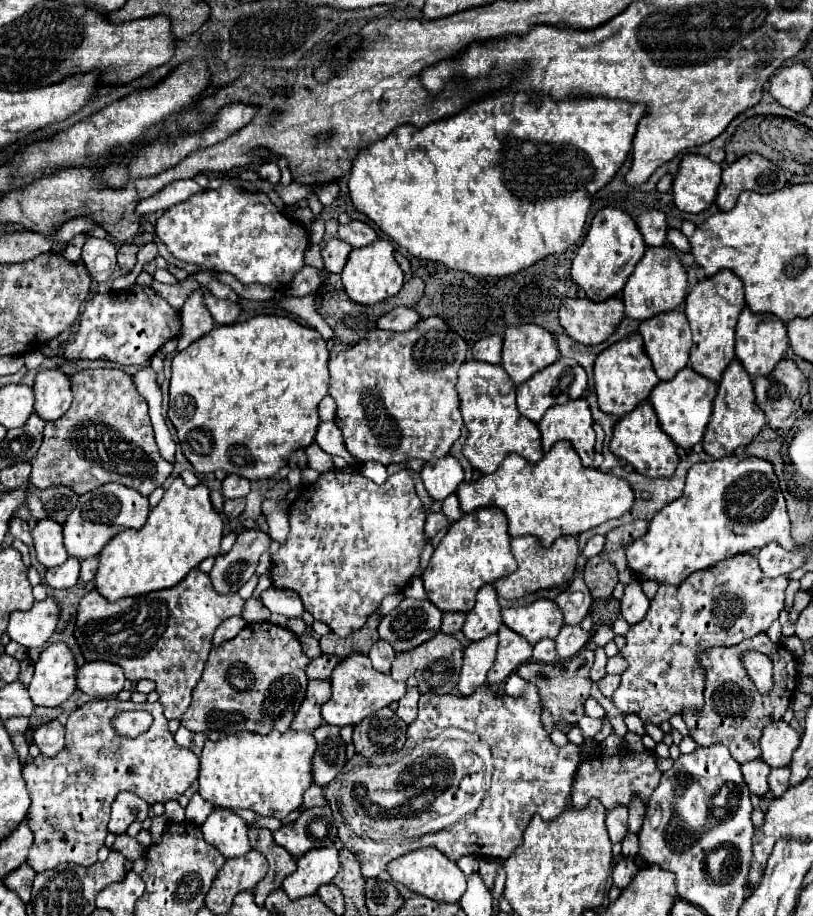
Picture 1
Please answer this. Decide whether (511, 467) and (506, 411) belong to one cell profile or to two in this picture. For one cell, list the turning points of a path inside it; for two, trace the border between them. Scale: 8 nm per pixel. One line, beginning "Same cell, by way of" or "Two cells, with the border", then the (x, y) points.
Two cells, with the border (483, 474), (493, 474), (508, 454), (519, 454), (528, 462), (535, 464), (543, 458), (545, 453)

